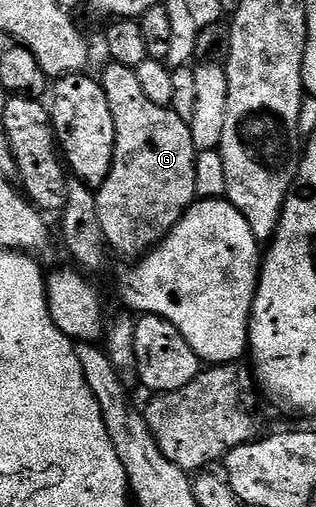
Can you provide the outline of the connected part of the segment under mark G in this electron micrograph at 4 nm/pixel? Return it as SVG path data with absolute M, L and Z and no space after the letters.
M114 61L107 63L101 74L98 74L100 87L106 92L106 100L110 100L110 112L114 112L114 136L116 137L116 147L114 148L114 164L110 168L110 176L106 176L106 180L95 191L96 203L98 204L98 220L102 224L102 232L106 236L109 247L113 251L116 250L120 254L125 254L128 260L136 260L148 253L156 247L167 234L173 230L178 224L178 220L182 220L184 211L197 201L196 189L194 188L194 164L196 163L197 149L192 139L192 127L189 123L183 122L173 110L166 106L154 104L146 96L146 92L142 92L142 87L138 81L135 69L126 64L118 64Z

